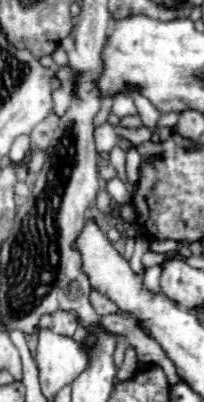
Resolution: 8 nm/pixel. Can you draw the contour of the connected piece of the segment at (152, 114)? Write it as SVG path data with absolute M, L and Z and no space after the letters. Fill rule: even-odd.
M126 88L126 92L128 92L128 94L132 94L132 99L134 100L134 104L136 104L143 126L148 127L157 134L160 134L160 138L162 138L162 140L166 140L166 138L170 136L170 128L160 127L158 125L160 117L158 110L150 104L144 96L140 96L136 90Z

